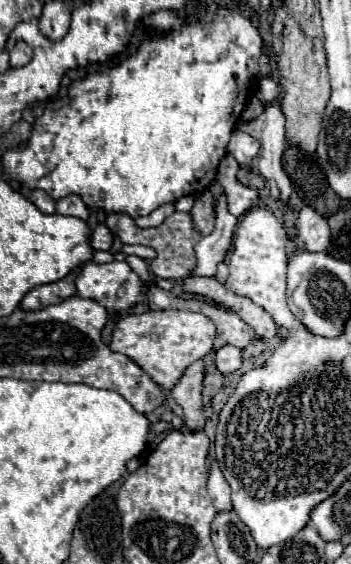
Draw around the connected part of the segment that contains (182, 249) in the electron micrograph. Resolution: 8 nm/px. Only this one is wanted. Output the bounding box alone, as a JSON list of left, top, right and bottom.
[107,212,201,280]

